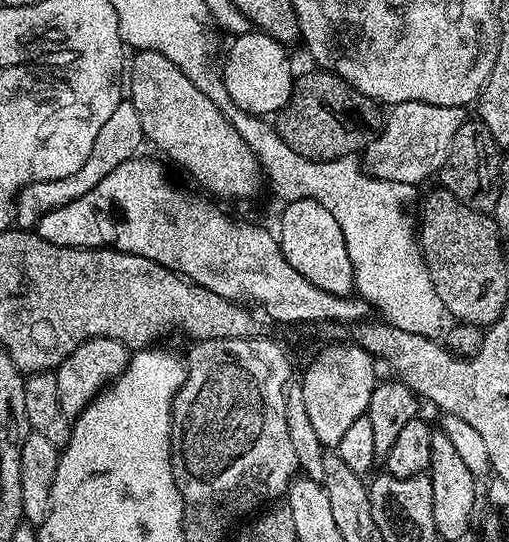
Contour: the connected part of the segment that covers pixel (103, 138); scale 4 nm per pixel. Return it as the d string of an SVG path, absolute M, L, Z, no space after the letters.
M124 102L112 110L112 115L108 117L108 122L104 122L100 134L96 134L96 142L92 142L92 154L88 154L88 162L76 170L76 174L68 174L68 178L56 178L48 182L36 182L23 188L16 197L16 224L19 229L30 230L37 225L44 214L88 194L88 190L96 187L102 179L120 162L133 160L139 155L138 147L144 144L142 127L140 126L140 114L136 114L136 106L129 102Z

